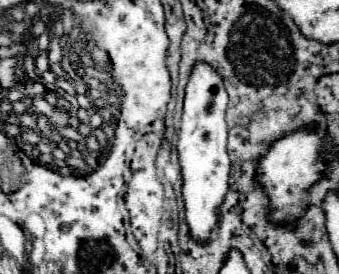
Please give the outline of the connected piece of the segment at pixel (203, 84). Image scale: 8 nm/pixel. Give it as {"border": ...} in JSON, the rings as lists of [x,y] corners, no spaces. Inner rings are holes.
{"border":[[[198,60],[192,66],[186,96],[182,126],[178,134],[178,156],[182,166],[182,196],[186,202],[186,222],[190,226],[192,238],[204,242],[218,226],[218,206],[228,192],[228,174],[230,174],[230,156],[226,152],[228,142],[228,124],[226,124],[226,106],[228,94],[224,80],[216,68]]]}

